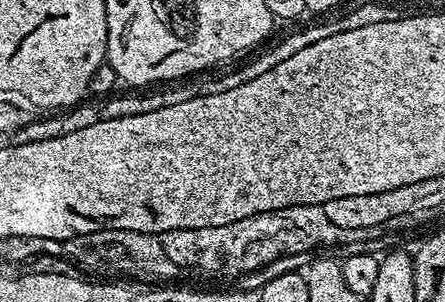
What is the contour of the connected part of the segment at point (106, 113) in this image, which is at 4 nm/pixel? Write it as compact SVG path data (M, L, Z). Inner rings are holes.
M314 22L314 32L310 32L306 27L303 27L298 32L294 32L274 54L266 52L263 56L258 56L255 60L250 60L247 64L239 66L235 72L230 72L227 76L210 76L214 74L198 74L193 78L183 79L181 82L170 82L161 88L158 86L151 87L149 90L134 90L131 96L118 96L119 94L111 95L105 99L100 105L100 119L111 120L112 118L128 118L126 112L133 114L148 114L146 108L153 108L153 110L160 110L158 104L170 106L170 100L181 100L188 102L188 98L196 98L197 96L207 96L208 94L220 94L224 90L232 90L232 86L240 86L244 82L248 82L252 78L256 78L256 74L264 74L264 70L272 70L274 62L284 62L284 58L288 58L296 50L304 50L304 46L308 46L312 42L316 42L320 38L326 38L326 32L330 32L330 28L325 28L321 22ZM163 90L163 92L161 92Z

